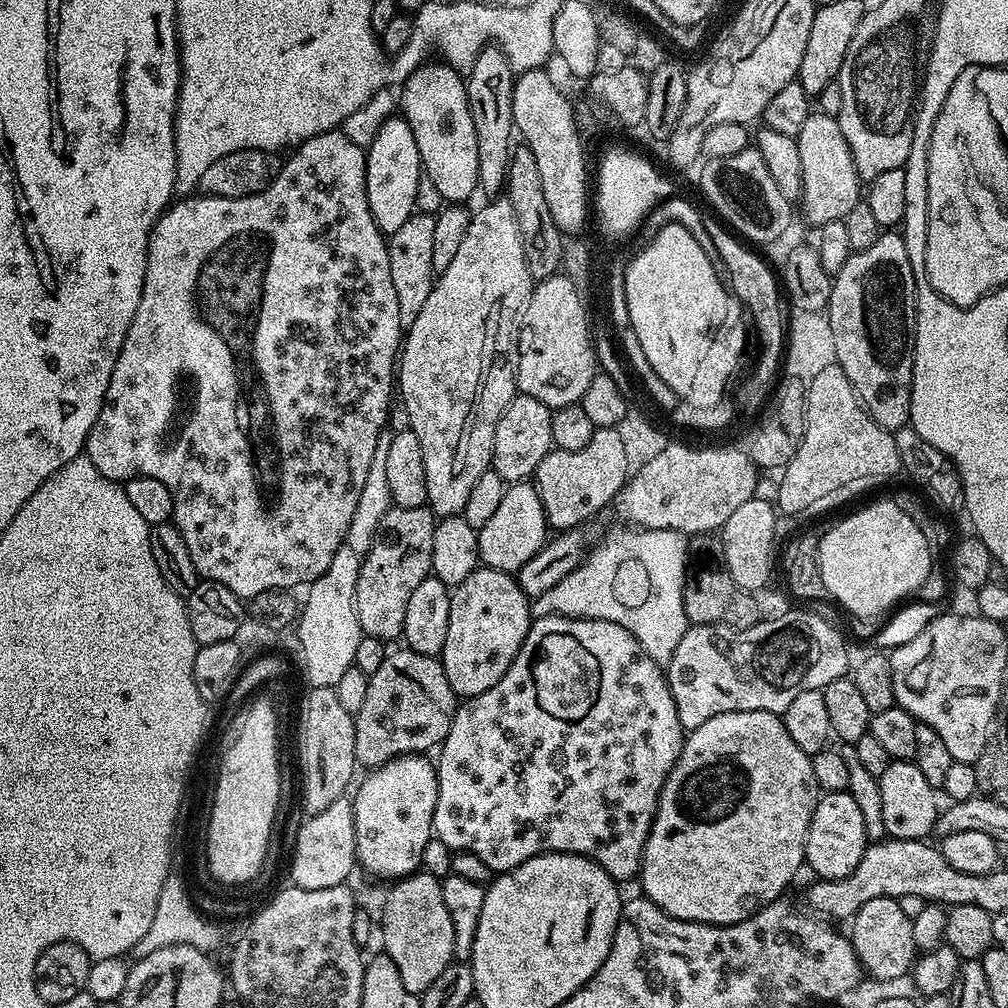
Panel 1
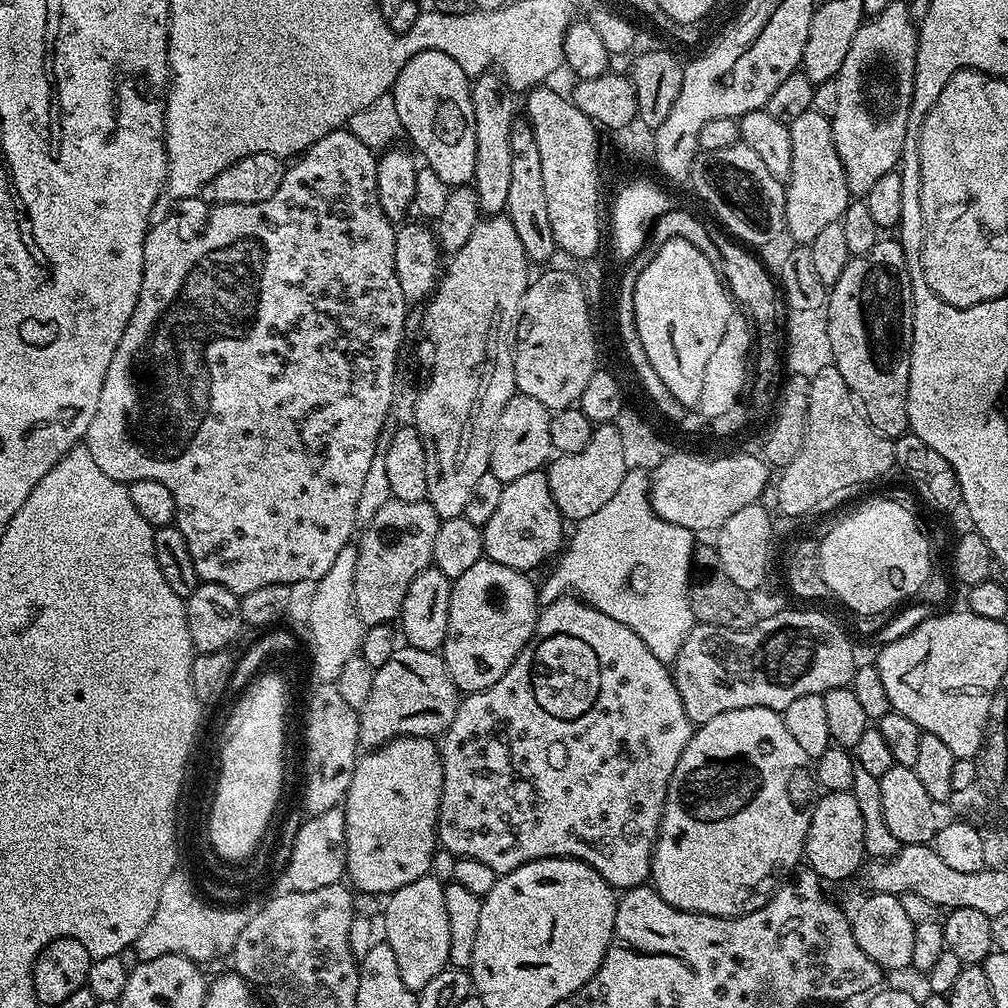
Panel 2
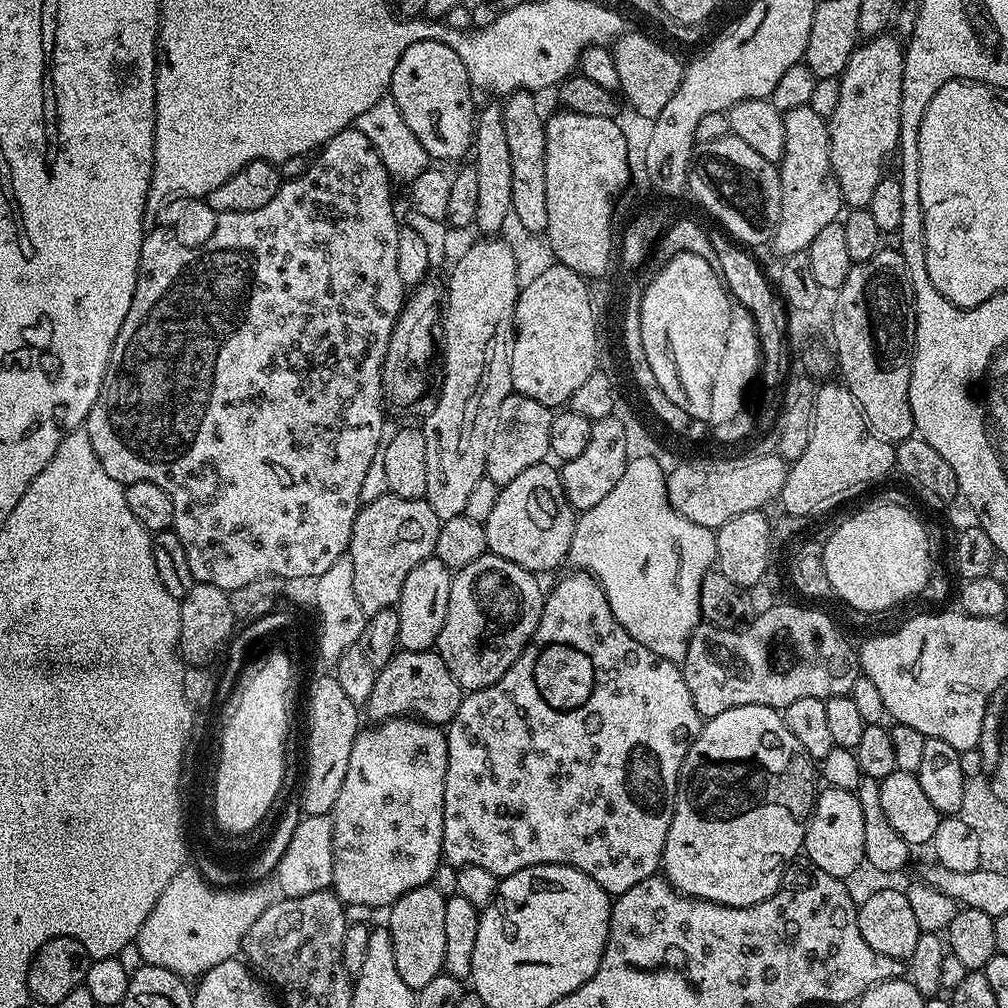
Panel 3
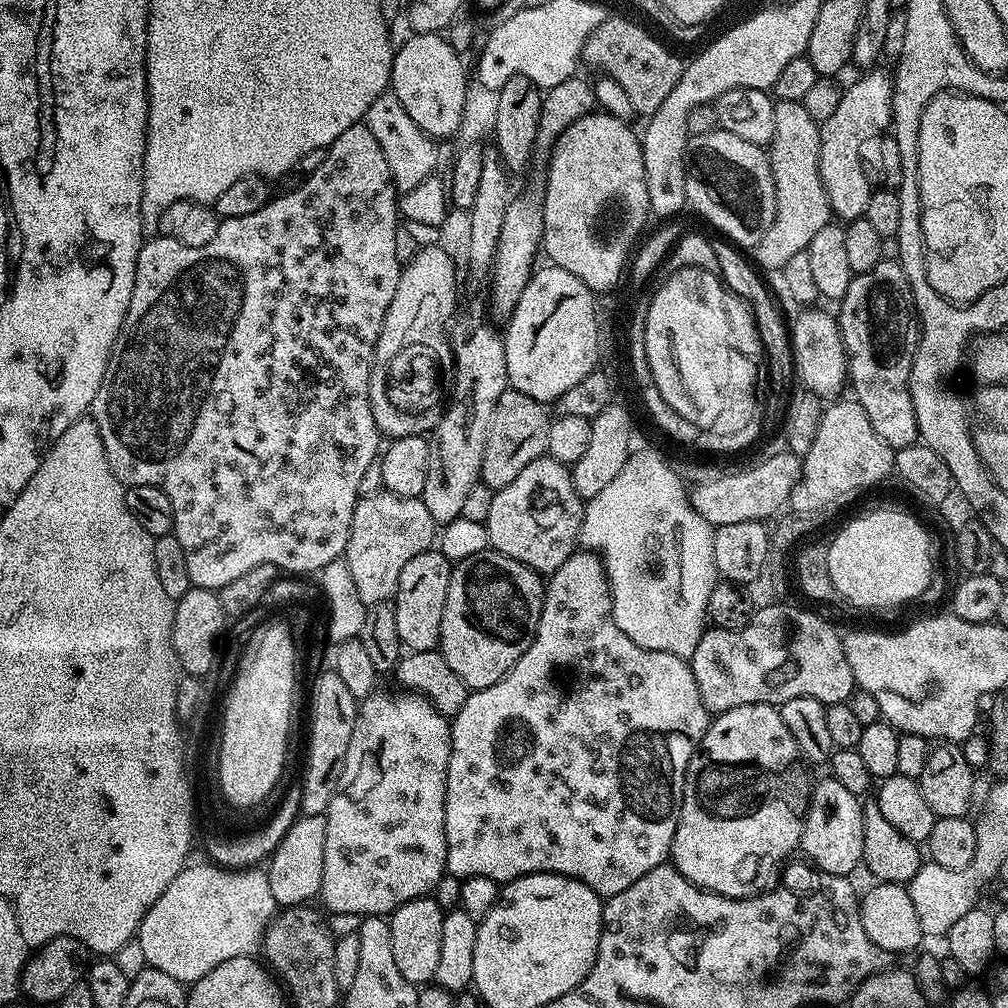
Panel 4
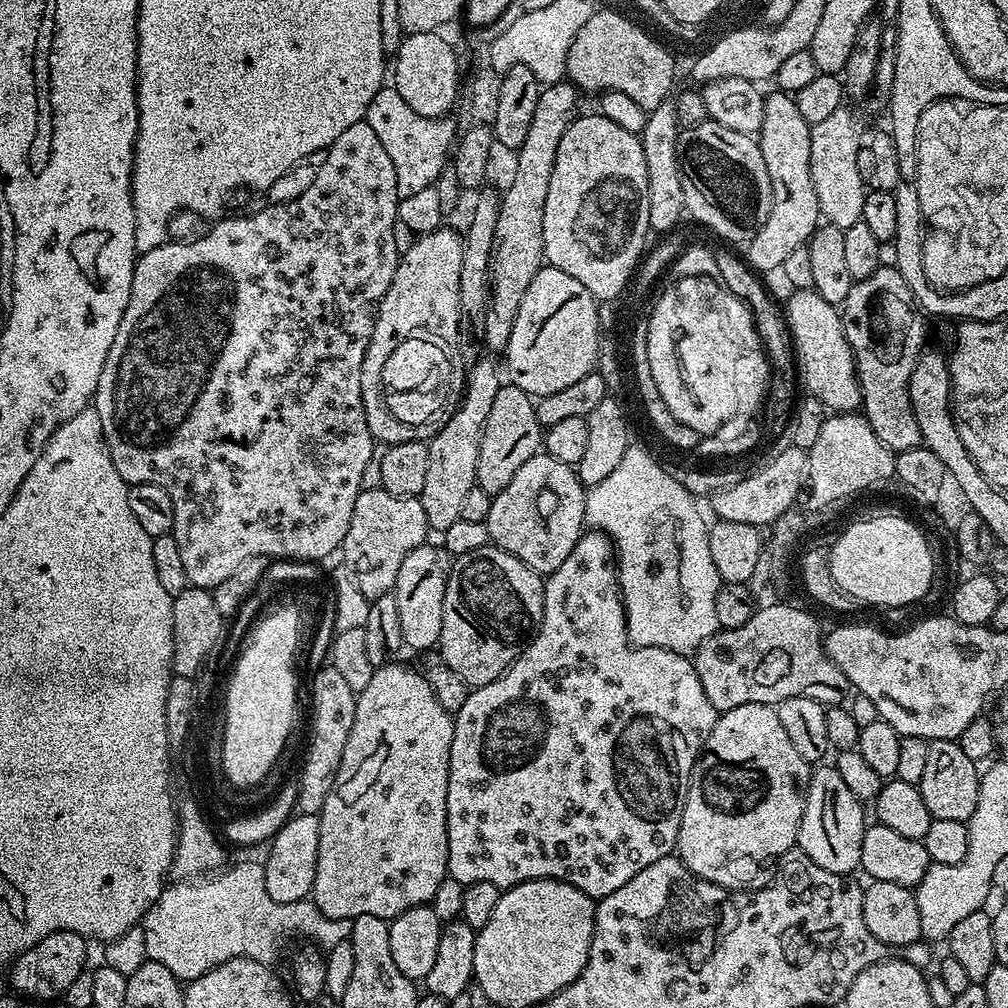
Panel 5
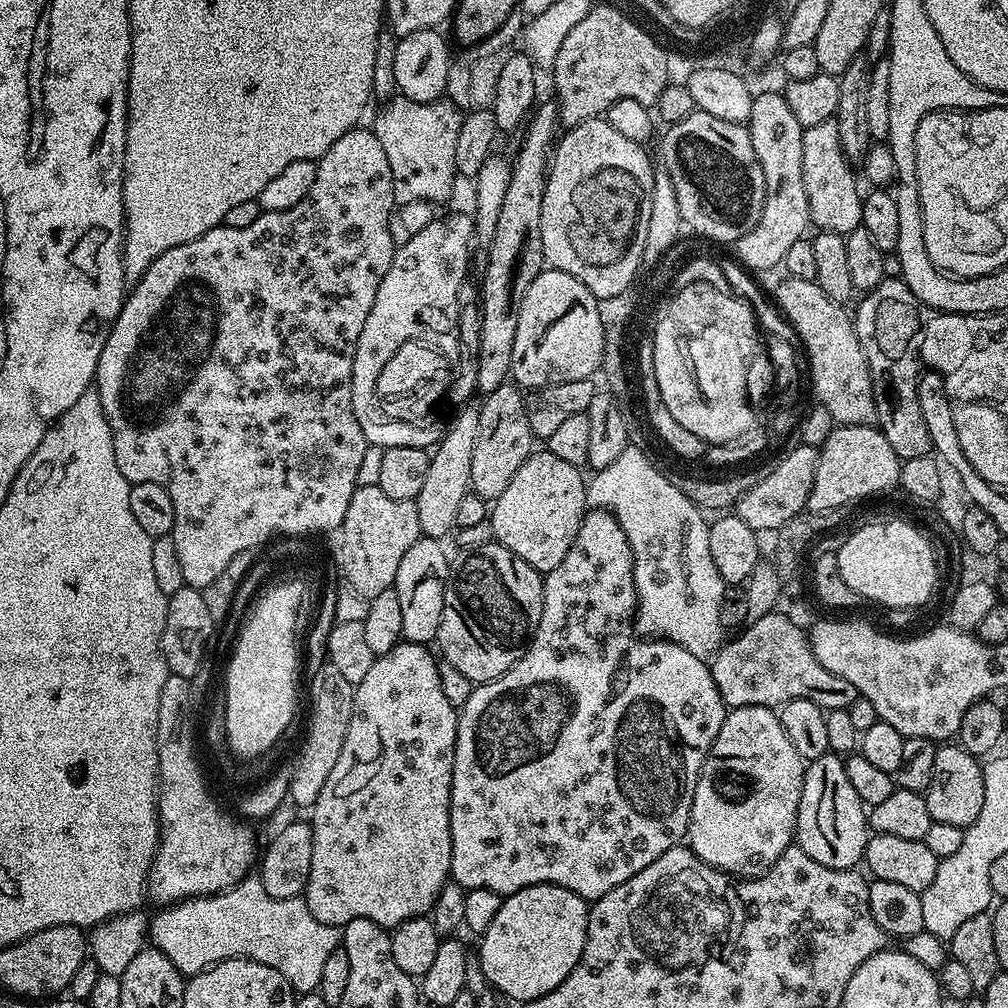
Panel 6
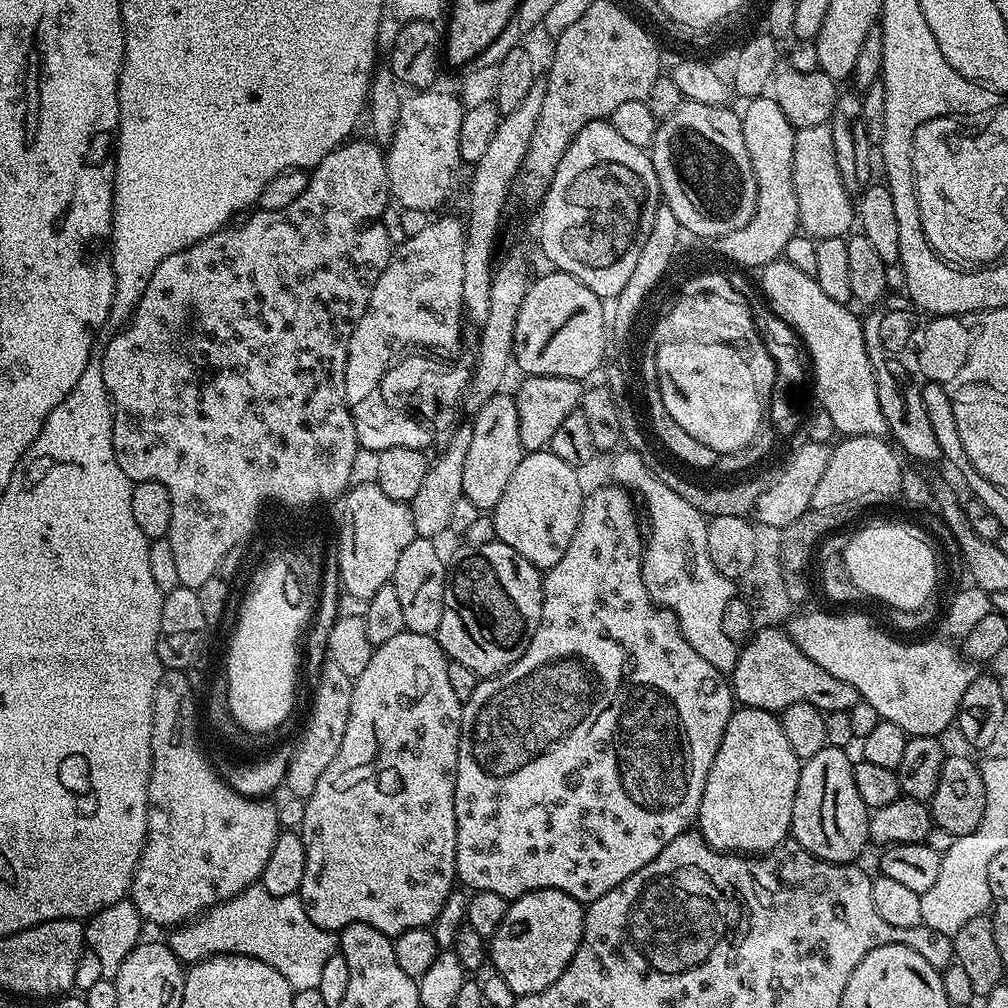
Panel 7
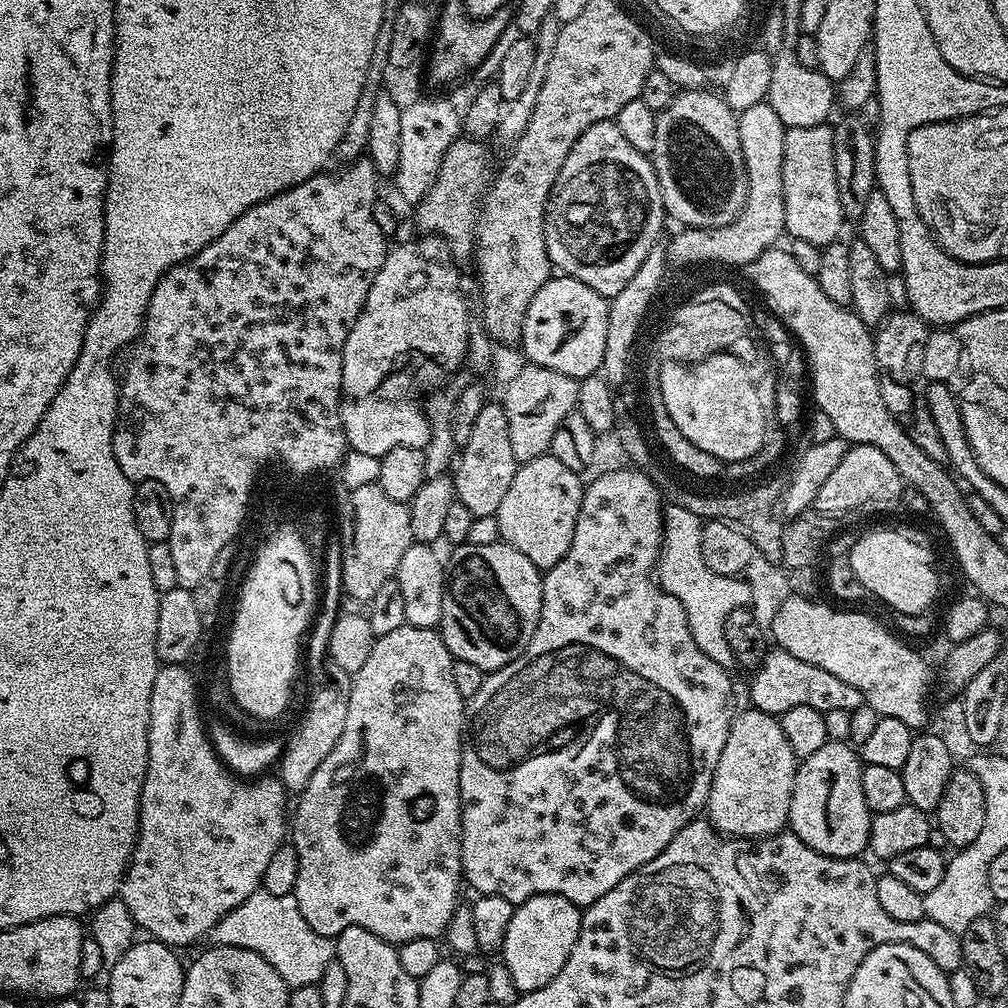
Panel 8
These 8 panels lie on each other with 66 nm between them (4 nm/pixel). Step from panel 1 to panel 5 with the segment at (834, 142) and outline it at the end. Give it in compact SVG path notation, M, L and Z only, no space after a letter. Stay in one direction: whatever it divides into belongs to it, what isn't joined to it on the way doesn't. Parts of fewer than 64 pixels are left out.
M779 90L769 91L764 97L764 117L758 133L762 158L766 158L766 170L772 179L772 209L762 222L762 226L754 234L752 240L747 241L748 256L746 260L757 273L776 272L786 262L786 257L794 250L805 247L808 239L814 234L814 230L821 223L820 207L818 206L818 194L814 194L814 182L810 182L810 134L812 125L802 118L798 111L795 99L789 93Z

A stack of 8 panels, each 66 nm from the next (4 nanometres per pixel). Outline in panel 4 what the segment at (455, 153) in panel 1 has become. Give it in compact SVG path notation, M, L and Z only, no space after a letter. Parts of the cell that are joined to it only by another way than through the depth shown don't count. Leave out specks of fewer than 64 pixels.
M418 32L409 35L404 45L395 49L392 57L392 79L390 91L397 96L398 102L405 108L406 113L418 124L425 135L436 142L455 137L462 122L463 107L466 104L466 94L470 83L469 77L464 77L464 64L458 53L452 49L443 35L435 32Z

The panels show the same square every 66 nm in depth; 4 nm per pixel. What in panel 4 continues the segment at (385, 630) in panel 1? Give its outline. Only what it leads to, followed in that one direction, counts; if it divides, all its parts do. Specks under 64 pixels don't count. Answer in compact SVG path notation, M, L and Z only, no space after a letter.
M383 490L361 495L356 502L350 526L350 538L342 559L350 566L350 578L358 586L358 598L366 606L392 600L396 594L402 569L414 554L422 554L433 547L438 536L438 525L430 518L423 499L402 498Z

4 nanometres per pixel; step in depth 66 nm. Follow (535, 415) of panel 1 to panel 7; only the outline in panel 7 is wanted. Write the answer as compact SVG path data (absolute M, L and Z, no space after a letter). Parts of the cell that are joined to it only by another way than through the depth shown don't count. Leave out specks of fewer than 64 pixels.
M502 390L471 417L472 437L470 450L466 450L466 463L462 466L462 490L464 496L482 510L496 507L498 498L506 491L518 462L522 462L525 450L518 438L518 410L515 395Z

